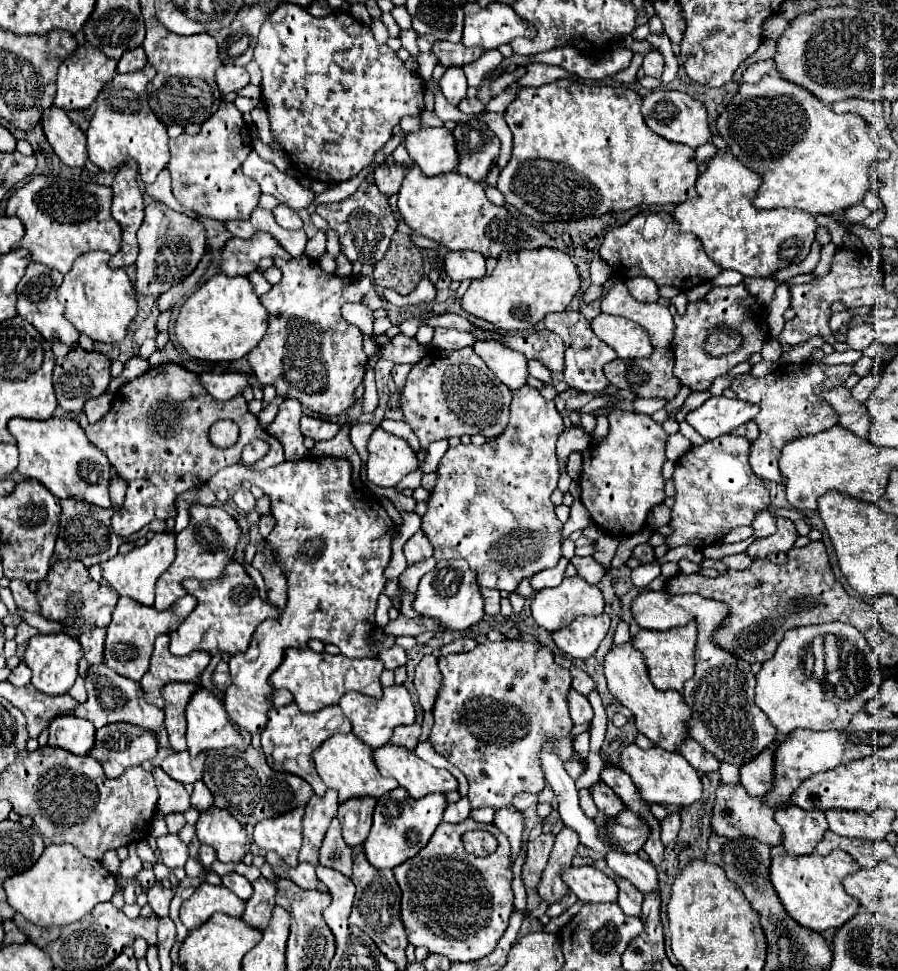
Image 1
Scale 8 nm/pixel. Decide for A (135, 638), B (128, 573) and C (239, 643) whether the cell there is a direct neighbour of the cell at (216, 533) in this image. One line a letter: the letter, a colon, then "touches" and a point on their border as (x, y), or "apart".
A: touches (171, 605)
B: touches (166, 570)
C: touches (203, 579)

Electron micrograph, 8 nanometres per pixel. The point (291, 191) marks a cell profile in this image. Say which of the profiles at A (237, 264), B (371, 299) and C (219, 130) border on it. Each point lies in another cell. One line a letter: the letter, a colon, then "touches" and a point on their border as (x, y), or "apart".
A: apart
B: apart
C: touches (248, 176)

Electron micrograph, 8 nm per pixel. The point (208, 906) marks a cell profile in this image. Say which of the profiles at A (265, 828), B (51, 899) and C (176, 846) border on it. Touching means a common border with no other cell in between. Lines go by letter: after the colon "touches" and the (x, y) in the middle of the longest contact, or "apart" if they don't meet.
A: apart
B: apart
C: apart

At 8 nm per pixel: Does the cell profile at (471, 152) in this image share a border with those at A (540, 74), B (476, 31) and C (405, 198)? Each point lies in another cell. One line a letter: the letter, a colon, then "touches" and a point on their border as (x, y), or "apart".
A: apart
B: apart
C: touches (468, 177)

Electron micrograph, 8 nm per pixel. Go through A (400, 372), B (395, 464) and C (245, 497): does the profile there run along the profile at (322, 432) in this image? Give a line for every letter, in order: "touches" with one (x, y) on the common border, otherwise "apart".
A: apart
B: apart
C: apart

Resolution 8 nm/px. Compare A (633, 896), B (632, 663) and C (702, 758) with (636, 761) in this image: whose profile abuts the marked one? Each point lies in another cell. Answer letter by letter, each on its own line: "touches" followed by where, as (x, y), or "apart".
A: apart
B: touches (666, 749)
C: touches (689, 763)

